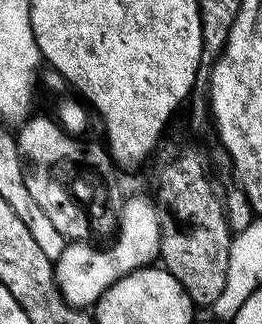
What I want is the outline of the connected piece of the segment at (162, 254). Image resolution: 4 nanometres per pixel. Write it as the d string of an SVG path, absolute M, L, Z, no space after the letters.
M167 216L167 232L159 232L159 260L177 282L189 294L192 304L196 306L213 306L221 289L225 286L225 272L229 270L229 246L232 231L227 224L219 224L215 220L215 228L211 232L191 232L191 228L179 228L179 232L171 232L171 216Z

